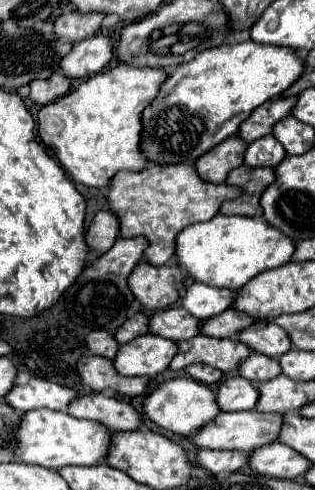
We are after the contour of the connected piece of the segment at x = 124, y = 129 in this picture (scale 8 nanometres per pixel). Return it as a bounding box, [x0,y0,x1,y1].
[39,63,169,187]

